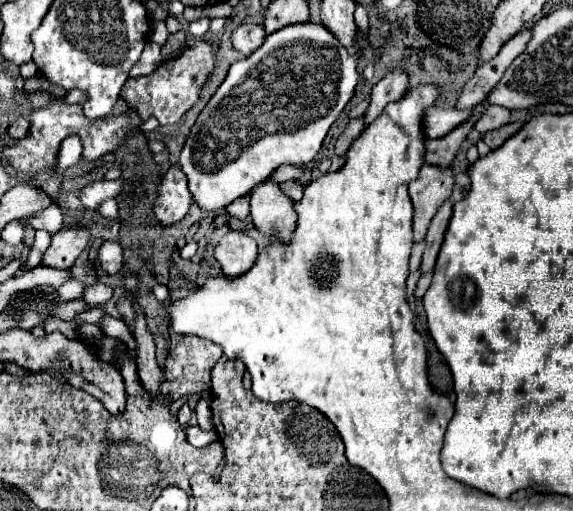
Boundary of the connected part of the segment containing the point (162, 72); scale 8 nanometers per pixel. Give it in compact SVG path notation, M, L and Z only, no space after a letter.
M198 42L196 46L186 48L174 60L168 60L162 66L158 66L152 74L142 76L142 78L128 78L128 82L122 90L122 96L126 98L126 102L130 106L138 108L138 114L142 120L146 120L148 116L156 116L156 120L162 126L176 124L198 100L200 88L212 74L214 64L216 64L216 58L212 54L210 44Z

